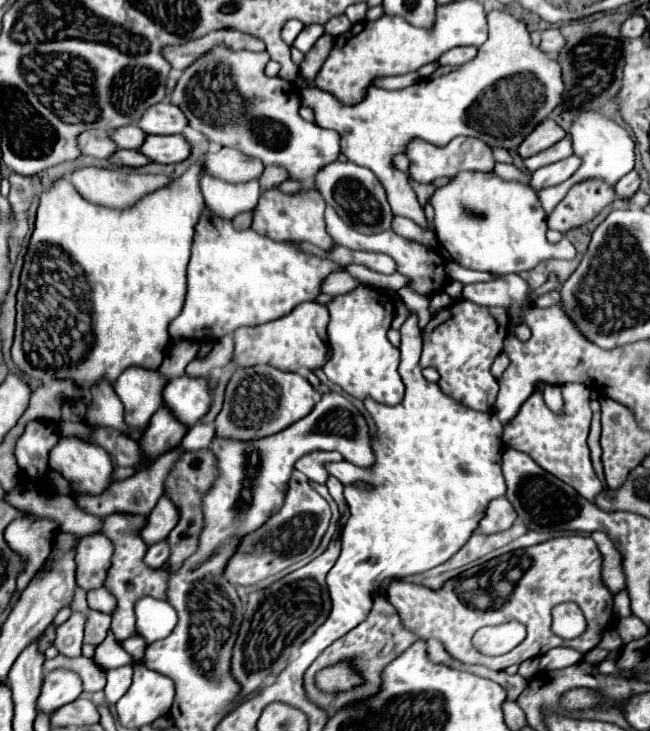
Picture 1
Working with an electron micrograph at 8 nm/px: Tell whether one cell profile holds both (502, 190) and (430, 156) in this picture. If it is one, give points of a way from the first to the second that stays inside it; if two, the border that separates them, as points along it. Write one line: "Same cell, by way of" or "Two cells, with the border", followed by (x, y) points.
Two cells, with the border (451, 178), (456, 177), (459, 173), (465, 171), (480, 171), (483, 173), (494, 172)

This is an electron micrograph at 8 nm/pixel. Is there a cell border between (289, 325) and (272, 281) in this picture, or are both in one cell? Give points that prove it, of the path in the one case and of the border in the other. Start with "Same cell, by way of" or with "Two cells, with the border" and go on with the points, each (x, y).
Two cells, with the border (234, 334), (241, 327), (264, 325), (269, 321), (284, 317), (287, 313), (291, 313), (301, 303), (316, 301)

